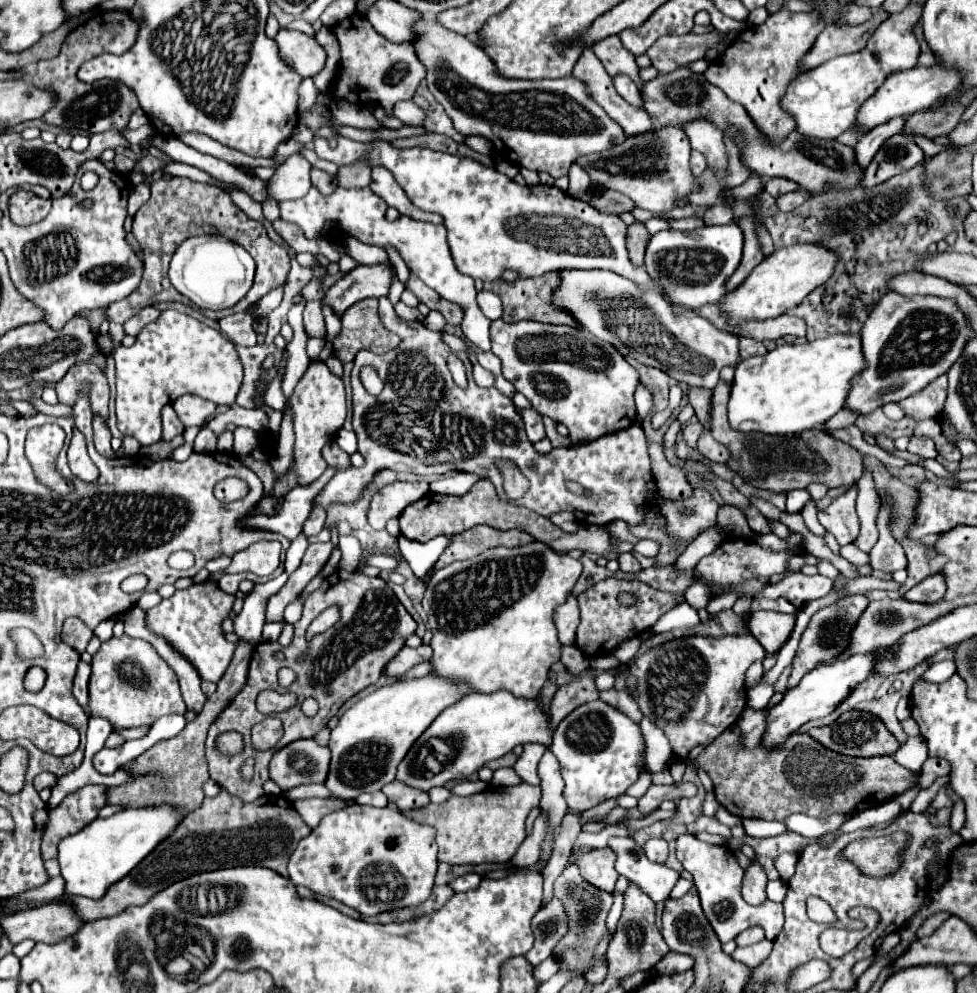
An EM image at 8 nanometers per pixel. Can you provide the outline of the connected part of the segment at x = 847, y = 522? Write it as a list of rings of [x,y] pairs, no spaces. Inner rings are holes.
[[[854,485],[834,499],[834,503],[830,503],[826,509],[820,511],[820,525],[836,537],[838,545],[854,543],[858,537],[860,521],[854,507],[857,495],[858,487]]]

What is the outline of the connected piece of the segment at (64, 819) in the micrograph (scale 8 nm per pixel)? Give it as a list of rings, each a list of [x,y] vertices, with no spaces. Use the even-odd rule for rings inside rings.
[[[86,785],[76,793],[70,793],[56,809],[50,811],[50,823],[42,837],[42,859],[56,859],[58,843],[78,833],[78,829],[92,823],[100,809],[106,805],[104,785]]]

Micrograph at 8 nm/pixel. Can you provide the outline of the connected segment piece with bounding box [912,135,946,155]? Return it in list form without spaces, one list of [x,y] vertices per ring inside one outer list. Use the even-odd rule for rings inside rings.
[[[912,135],[912,137],[914,137],[914,141],[924,149],[924,153],[926,153],[926,155],[936,155],[938,151],[944,151],[944,149],[946,149],[944,145],[934,145],[932,141],[928,141],[928,139],[920,137],[920,135]]]

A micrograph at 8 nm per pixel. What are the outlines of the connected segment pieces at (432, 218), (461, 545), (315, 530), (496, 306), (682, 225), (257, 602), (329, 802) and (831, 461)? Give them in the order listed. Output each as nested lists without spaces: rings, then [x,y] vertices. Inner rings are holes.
[[[376,167],[372,171],[370,189],[378,197],[382,197],[388,207],[398,209],[400,215],[406,215],[406,217],[410,217],[414,221],[422,221],[422,223],[442,223],[442,217],[438,213],[428,213],[428,211],[422,211],[416,205],[412,205],[412,201],[404,193],[404,189],[394,181],[394,177],[384,167]]]
[[[478,525],[468,531],[452,535],[450,545],[442,551],[440,559],[434,563],[434,569],[442,569],[442,567],[446,567],[446,563],[452,563],[458,559],[472,559],[490,547],[498,547],[498,545],[514,547],[514,545],[522,545],[522,543],[530,543],[530,541],[534,541],[534,539],[518,529],[500,531],[500,529],[486,527],[486,525]]]
[[[316,507],[316,511],[310,513],[310,517],[304,521],[304,535],[306,537],[312,537],[312,535],[318,535],[322,529],[324,529],[324,521],[326,521],[326,511]]]
[[[480,291],[478,293],[478,307],[482,309],[482,313],[494,321],[494,319],[500,319],[502,317],[502,301],[496,293],[492,291]]]
[[[696,216],[674,219],[674,221],[670,221],[670,225],[680,231],[694,231],[694,229],[705,226],[704,221]]]
[[[284,571],[280,577],[264,583],[264,585],[256,585],[254,591],[248,593],[248,597],[244,599],[242,613],[232,619],[234,621],[234,633],[238,635],[238,641],[250,643],[252,647],[256,647],[258,643],[262,643],[266,599],[270,595],[274,595],[288,581],[288,577],[290,575]]]
[[[302,799],[302,801],[294,801],[294,809],[300,813],[300,817],[304,819],[304,823],[308,827],[316,827],[320,823],[320,819],[340,807],[344,807],[346,803],[342,801],[334,801],[334,799]]]
[[[722,381],[712,389],[712,417],[710,417],[710,431],[712,437],[728,447],[730,459],[728,467],[736,471],[746,483],[752,487],[762,487],[772,493],[788,493],[794,489],[806,489],[810,483],[824,481],[828,489],[852,485],[860,479],[864,463],[862,455],[834,439],[824,427],[810,429],[798,435],[766,435],[766,433],[740,433],[734,431],[728,423],[728,397],[730,397],[730,383]]]

